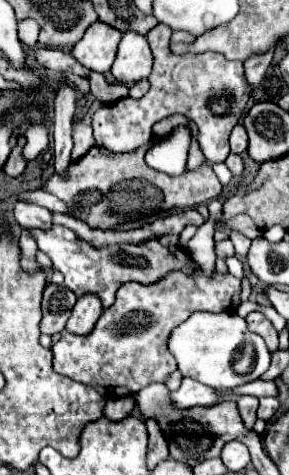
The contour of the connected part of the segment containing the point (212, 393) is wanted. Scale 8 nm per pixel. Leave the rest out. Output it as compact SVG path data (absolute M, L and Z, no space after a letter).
M183 378L181 388L177 392L171 392L171 398L179 408L191 408L191 406L213 406L221 402L223 394L215 388L195 382L193 378Z

